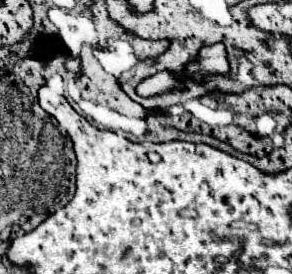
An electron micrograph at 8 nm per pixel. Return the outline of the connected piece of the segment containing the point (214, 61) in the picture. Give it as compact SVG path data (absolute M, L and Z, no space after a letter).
M222 43L202 47L196 63L186 67L186 73L192 75L194 79L202 79L208 73L228 73L228 61L226 61L226 51Z

